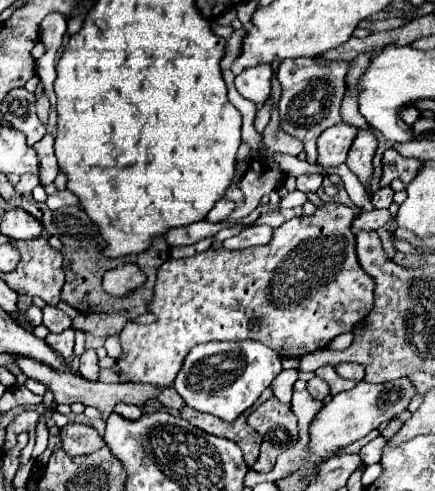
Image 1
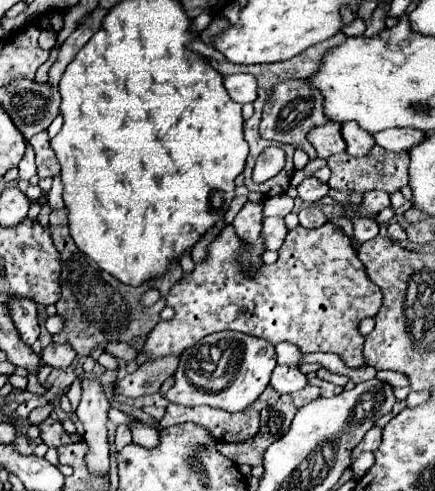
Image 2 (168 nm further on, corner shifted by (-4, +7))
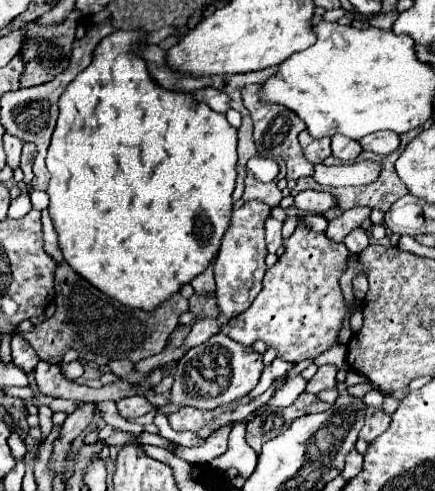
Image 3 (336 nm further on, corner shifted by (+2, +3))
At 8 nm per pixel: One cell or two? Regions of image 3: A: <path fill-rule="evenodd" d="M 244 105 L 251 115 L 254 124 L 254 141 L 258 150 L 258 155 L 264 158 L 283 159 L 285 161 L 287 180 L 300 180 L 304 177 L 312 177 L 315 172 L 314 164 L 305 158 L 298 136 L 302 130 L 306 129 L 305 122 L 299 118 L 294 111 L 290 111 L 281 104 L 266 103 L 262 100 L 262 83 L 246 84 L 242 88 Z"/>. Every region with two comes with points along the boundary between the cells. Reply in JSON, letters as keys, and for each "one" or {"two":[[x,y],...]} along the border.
{"A":"one"}

